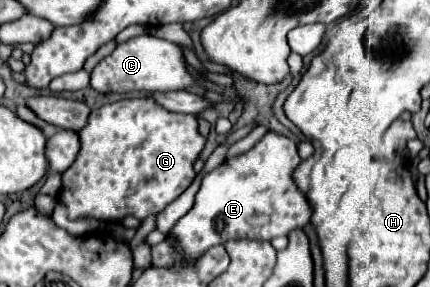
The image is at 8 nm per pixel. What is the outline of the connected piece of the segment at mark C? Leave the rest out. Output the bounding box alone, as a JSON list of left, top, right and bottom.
[91,34,201,92]

